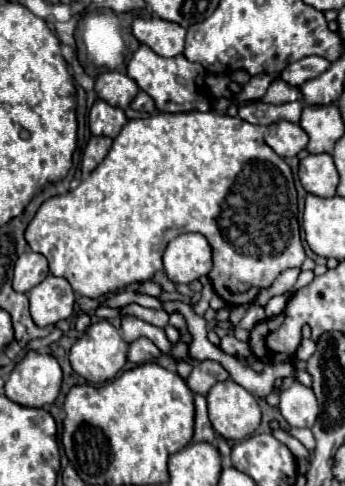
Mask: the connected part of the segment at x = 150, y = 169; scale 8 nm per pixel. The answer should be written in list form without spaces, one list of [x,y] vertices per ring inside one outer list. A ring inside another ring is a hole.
[[[182,112],[182,114],[156,114],[148,118],[136,118],[128,120],[128,124],[120,130],[120,134],[114,138],[114,144],[106,158],[96,166],[96,170],[80,182],[78,188],[66,192],[64,196],[52,196],[48,198],[32,218],[32,222],[26,228],[26,242],[32,246],[34,252],[40,252],[48,258],[50,262],[50,272],[54,276],[64,276],[72,290],[76,294],[88,296],[88,298],[100,298],[106,294],[112,294],[116,288],[128,286],[128,284],[138,284],[144,280],[152,280],[156,272],[162,270],[162,254],[168,246],[170,240],[174,240],[178,234],[184,232],[200,232],[208,238],[212,244],[214,252],[214,268],[210,272],[210,280],[224,298],[228,306],[240,306],[240,304],[250,304],[256,294],[262,288],[268,288],[276,276],[292,266],[302,266],[304,262],[304,248],[300,240],[300,226],[298,226],[298,200],[296,200],[296,188],[294,188],[294,178],[290,172],[290,166],[264,142],[264,126],[250,124],[242,118],[232,118],[226,114],[214,114],[214,112]]]

